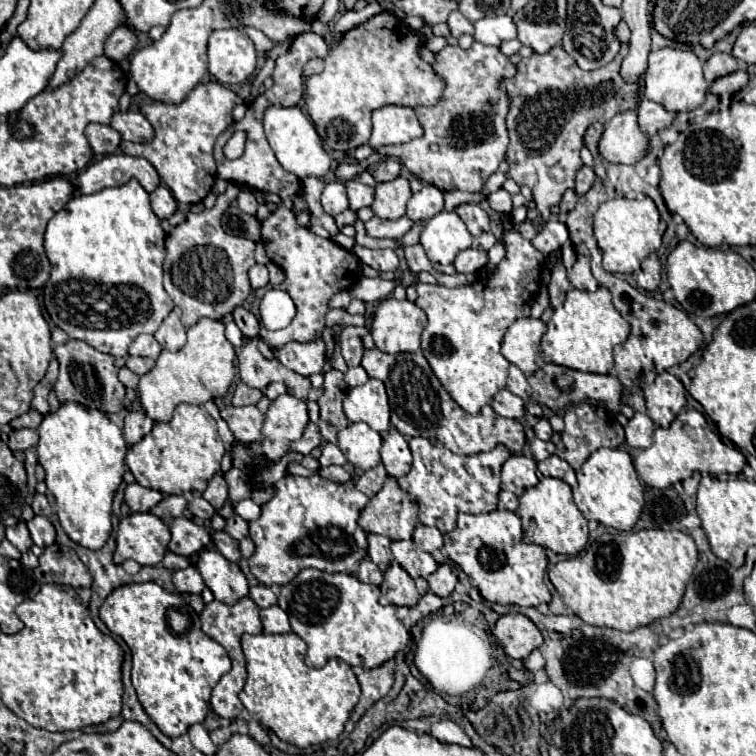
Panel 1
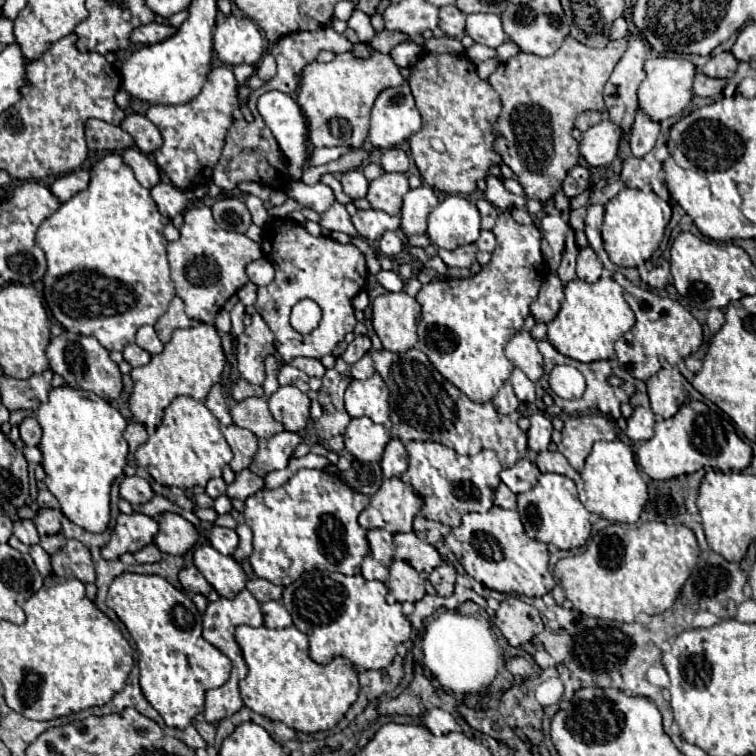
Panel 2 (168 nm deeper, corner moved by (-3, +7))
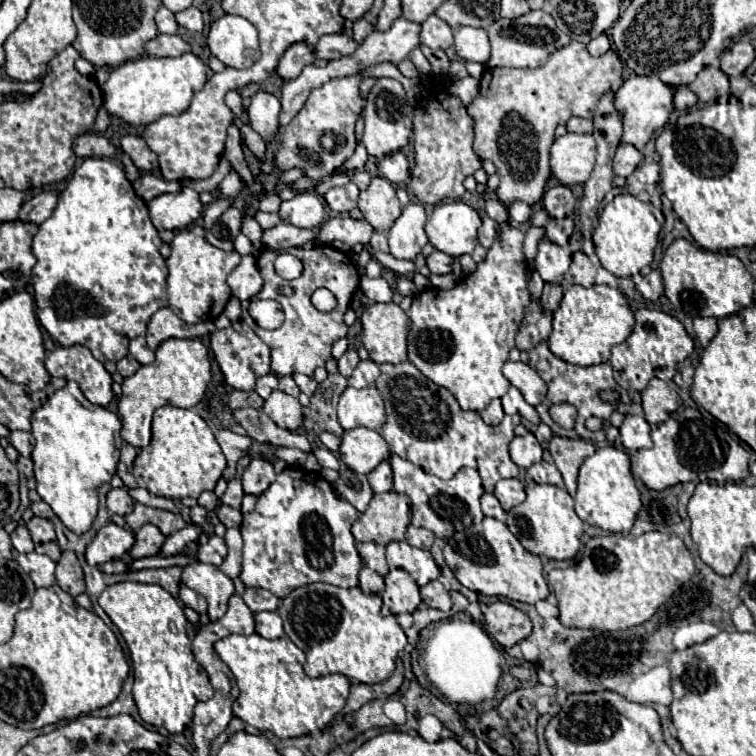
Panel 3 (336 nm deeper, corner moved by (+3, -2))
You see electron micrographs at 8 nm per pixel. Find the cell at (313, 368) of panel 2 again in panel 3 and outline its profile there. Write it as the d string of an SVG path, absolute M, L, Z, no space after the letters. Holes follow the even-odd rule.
M294 374L294 380L296 380L296 384L298 384L298 388L306 394L306 396L312 396L314 394L314 390L316 390L316 382L314 382L314 378L310 378L310 376L304 376L304 374Z

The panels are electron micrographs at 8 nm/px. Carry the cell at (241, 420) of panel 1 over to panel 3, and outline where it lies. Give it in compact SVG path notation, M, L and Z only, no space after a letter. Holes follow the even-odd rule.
M256 408L236 410L234 418L248 432L248 436L256 442L268 442L272 446L284 446L284 448L298 448L306 454L312 450L304 434L290 432L290 430L276 426L262 410L256 410Z

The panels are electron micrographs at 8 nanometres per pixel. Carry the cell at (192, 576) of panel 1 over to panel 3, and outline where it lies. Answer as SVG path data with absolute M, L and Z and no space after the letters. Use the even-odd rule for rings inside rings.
M180 586L180 600L186 604L186 606L190 606L192 610L196 610L198 614L206 614L206 608L208 608L208 604L206 604L206 598L204 596L200 596L198 592L194 592L194 590L190 590L188 586Z

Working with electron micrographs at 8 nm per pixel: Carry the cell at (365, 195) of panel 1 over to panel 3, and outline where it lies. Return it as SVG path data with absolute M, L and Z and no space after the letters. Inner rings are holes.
M348 182L344 186L336 186L336 188L330 188L326 194L324 194L324 200L326 204L330 206L330 210L334 212L350 212L352 208L356 208L356 200L358 200L358 186L354 182Z

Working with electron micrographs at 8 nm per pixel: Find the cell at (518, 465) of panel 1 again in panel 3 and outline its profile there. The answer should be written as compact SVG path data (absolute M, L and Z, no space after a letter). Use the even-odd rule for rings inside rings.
M518 478L500 480L500 482L496 484L494 496L500 500L504 512L508 512L510 508L518 506L518 504L526 498L526 494L524 494L524 484L522 484Z

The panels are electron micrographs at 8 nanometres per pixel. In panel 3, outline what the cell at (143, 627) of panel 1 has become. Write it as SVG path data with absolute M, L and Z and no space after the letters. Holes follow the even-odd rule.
M120 582L108 586L98 604L110 616L128 644L134 670L134 700L140 718L146 724L166 728L170 734L180 734L192 722L196 702L210 700L214 688L208 674L192 656L192 644L186 636L186 616L182 606L164 588L156 584Z

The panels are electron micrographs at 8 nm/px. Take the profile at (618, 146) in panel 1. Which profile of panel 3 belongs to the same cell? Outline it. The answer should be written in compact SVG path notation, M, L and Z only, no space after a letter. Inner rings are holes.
M588 134L558 136L550 148L550 174L558 184L584 184L596 164L596 142Z

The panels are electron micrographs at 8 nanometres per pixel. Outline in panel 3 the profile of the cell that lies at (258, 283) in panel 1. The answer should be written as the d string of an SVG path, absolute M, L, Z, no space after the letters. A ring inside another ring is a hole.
M252 254L242 256L240 264L230 272L228 276L228 286L232 290L232 296L238 300L252 300L260 288L262 288L262 278L256 266L256 258Z

